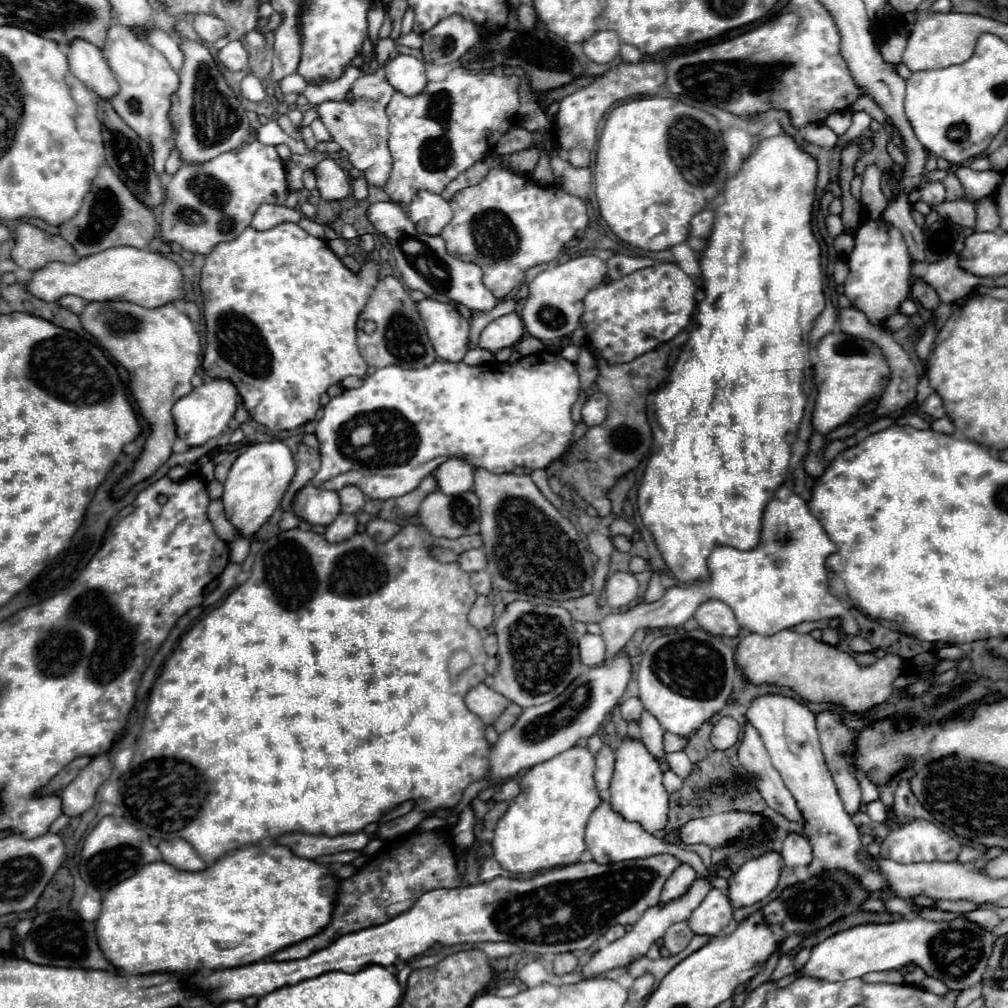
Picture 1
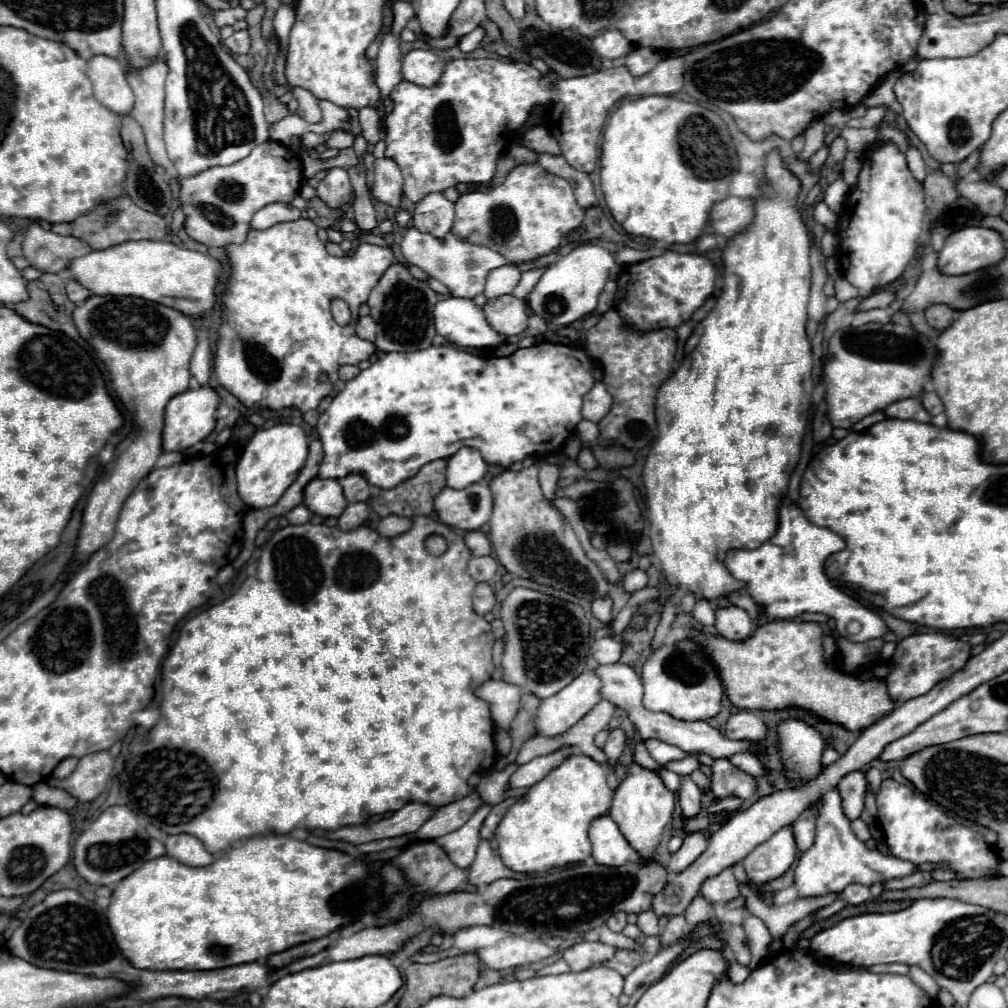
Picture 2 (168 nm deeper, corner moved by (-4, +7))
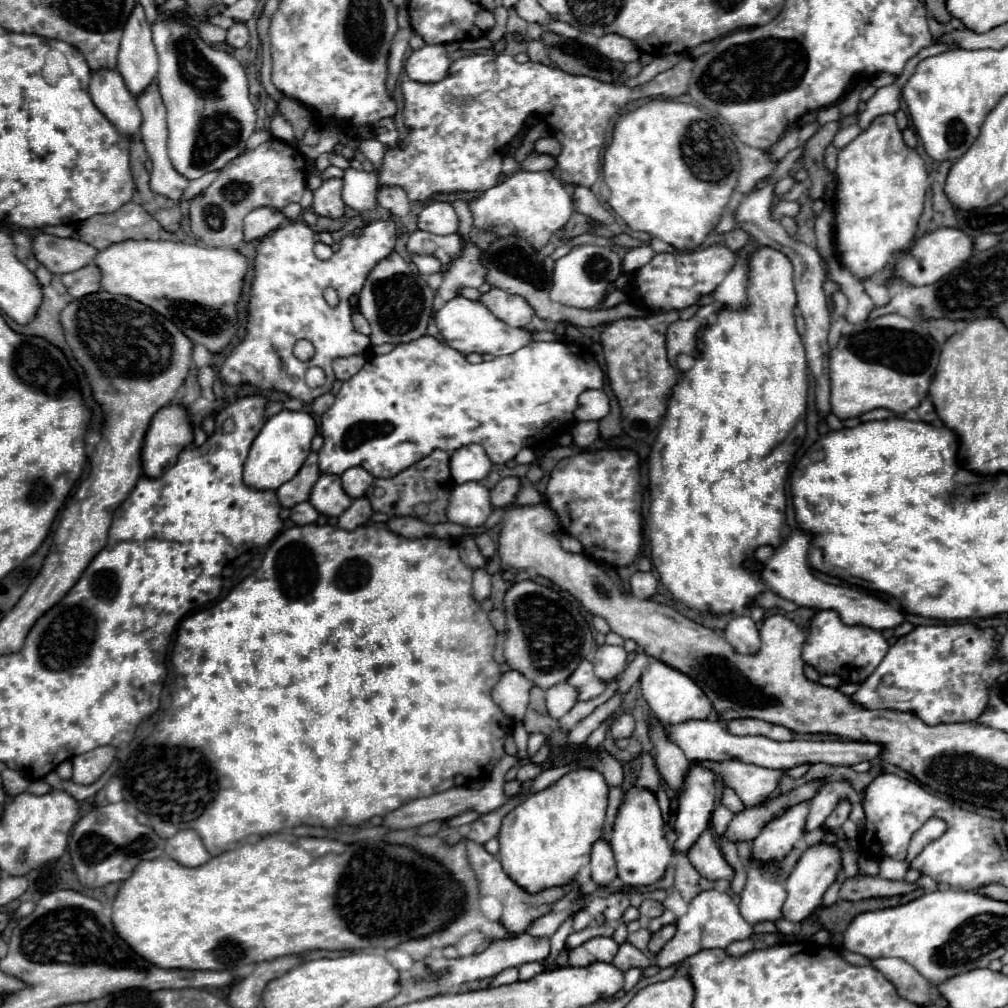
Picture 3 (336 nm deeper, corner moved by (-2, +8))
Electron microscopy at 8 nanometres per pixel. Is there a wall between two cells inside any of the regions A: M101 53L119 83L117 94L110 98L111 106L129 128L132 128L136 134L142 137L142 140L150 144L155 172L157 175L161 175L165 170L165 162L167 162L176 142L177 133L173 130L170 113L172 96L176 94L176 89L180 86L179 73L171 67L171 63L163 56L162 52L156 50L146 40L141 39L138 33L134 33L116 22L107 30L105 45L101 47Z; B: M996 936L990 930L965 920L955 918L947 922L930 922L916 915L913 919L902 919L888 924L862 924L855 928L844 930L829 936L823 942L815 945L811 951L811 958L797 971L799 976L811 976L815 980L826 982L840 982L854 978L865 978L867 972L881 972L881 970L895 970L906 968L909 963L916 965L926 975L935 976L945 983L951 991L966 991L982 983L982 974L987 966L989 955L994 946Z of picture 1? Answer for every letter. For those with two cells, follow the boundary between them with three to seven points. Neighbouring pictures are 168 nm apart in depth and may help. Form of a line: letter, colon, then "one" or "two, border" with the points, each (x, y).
A: one
B: one

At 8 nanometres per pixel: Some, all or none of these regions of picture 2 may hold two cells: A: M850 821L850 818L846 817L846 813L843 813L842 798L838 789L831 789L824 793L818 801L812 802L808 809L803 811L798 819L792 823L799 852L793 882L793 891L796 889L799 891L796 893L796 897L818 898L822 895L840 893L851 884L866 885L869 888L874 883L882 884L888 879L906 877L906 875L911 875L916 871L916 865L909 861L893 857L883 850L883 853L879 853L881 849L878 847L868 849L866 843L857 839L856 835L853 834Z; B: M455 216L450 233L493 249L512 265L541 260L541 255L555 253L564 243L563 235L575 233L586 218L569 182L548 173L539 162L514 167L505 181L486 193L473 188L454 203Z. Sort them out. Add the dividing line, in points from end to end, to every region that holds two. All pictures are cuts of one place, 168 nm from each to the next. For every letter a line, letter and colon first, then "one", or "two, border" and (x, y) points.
A: two, border (809, 806), (815, 813), (814, 841), (799, 853)
B: one

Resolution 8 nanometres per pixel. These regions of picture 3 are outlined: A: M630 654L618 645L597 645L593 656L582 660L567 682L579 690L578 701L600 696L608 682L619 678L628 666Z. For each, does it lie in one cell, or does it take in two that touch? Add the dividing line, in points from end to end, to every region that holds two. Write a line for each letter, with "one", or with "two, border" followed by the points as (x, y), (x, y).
A: two, border (591, 658), (593, 672), (607, 683)

